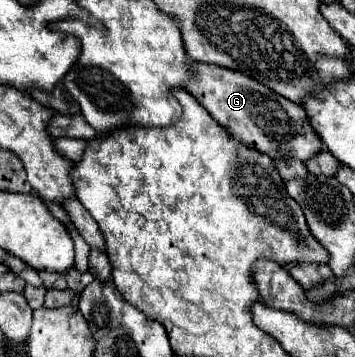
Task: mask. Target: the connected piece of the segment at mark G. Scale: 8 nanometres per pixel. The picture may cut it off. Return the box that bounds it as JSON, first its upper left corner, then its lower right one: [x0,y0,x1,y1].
[187,63,323,163]

